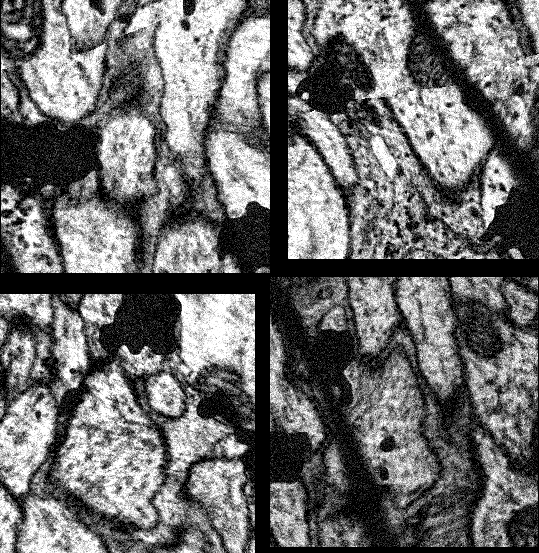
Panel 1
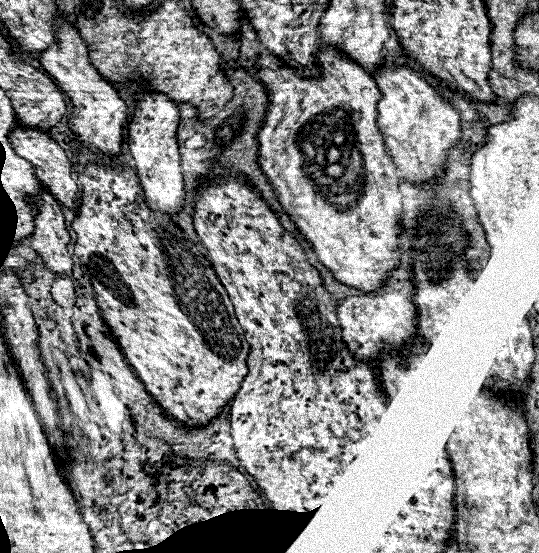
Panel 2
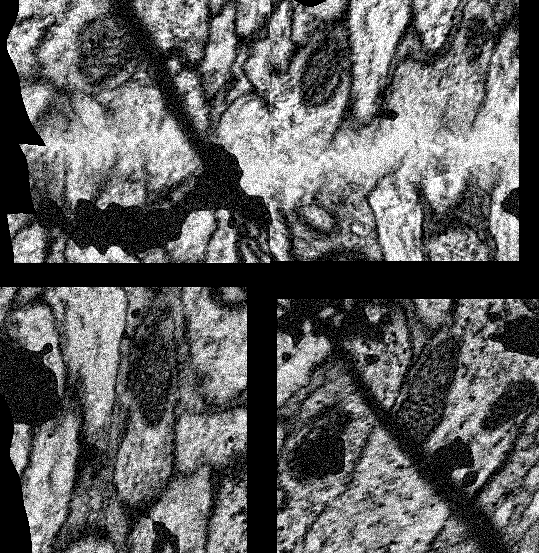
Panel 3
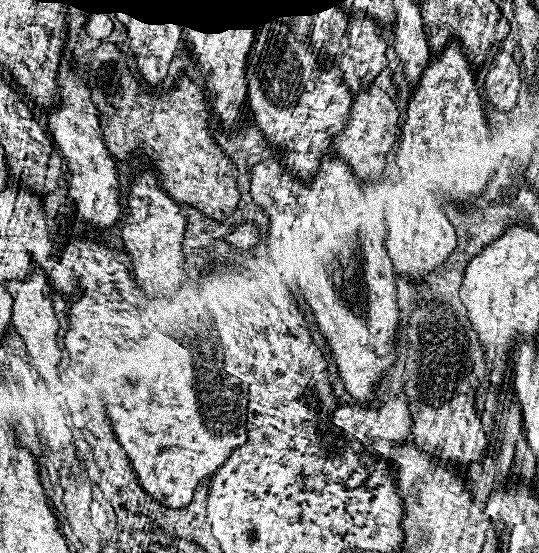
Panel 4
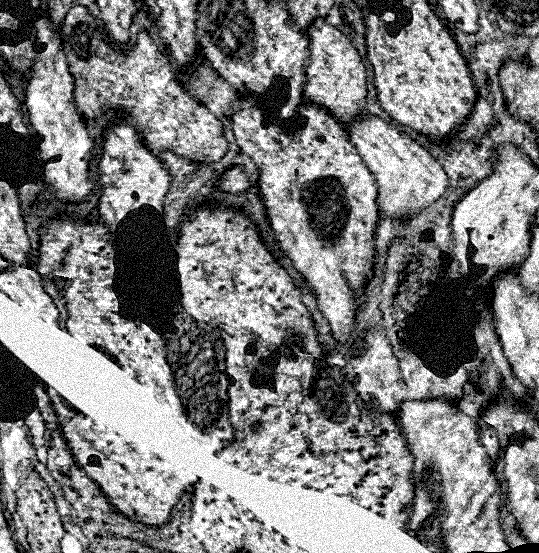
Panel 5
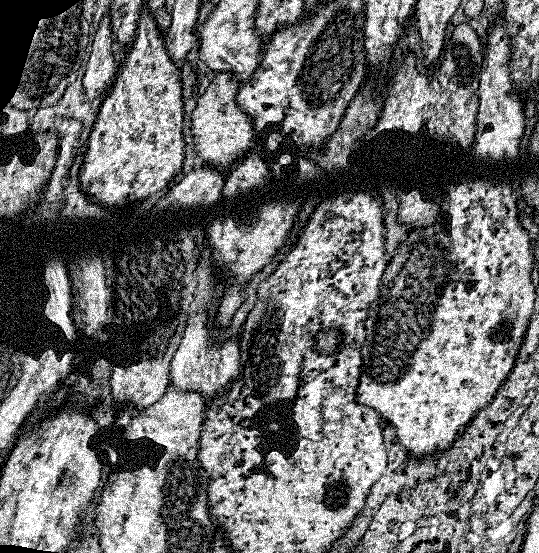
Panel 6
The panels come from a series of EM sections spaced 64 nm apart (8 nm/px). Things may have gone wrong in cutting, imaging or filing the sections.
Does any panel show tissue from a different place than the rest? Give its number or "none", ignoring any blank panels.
none

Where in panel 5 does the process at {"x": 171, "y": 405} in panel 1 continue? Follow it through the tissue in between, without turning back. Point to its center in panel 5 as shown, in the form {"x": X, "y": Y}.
{"x": 457, "y": 3}

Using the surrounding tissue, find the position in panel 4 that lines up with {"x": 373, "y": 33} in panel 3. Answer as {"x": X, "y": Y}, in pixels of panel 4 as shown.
{"x": 226, "y": 50}

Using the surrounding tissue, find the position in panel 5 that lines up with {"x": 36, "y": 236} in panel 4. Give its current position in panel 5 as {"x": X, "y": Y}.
{"x": 12, "y": 229}

